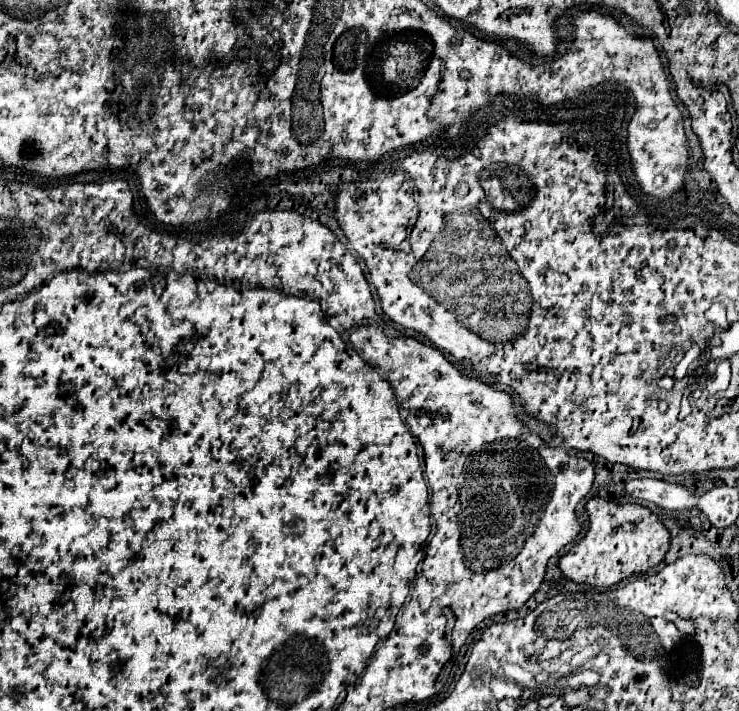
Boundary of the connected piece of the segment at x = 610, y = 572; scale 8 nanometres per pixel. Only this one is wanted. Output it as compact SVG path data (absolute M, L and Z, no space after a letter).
M591 498L587 502L587 512L591 522L589 532L559 562L569 580L577 584L585 582L595 588L609 588L631 574L647 572L665 558L671 536L665 524L649 508L641 504L613 504L603 498Z

